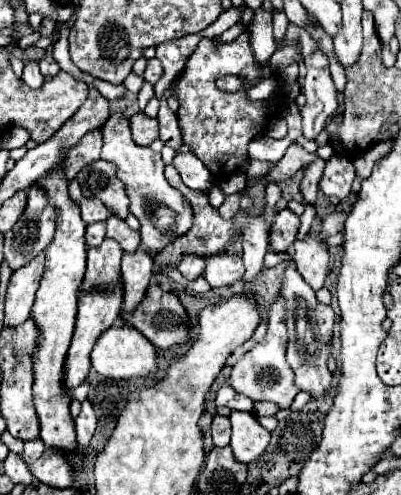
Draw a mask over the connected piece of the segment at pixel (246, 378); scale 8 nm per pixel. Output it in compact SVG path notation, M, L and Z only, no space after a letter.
M282 294L276 296L276 300L272 302L272 306L268 308L268 332L262 338L262 342L258 346L254 346L250 352L246 352L234 366L230 372L230 386L256 400L272 400L276 402L280 408L288 408L294 400L294 396L300 392L294 386L294 372L290 372L290 366L286 364L286 300Z

